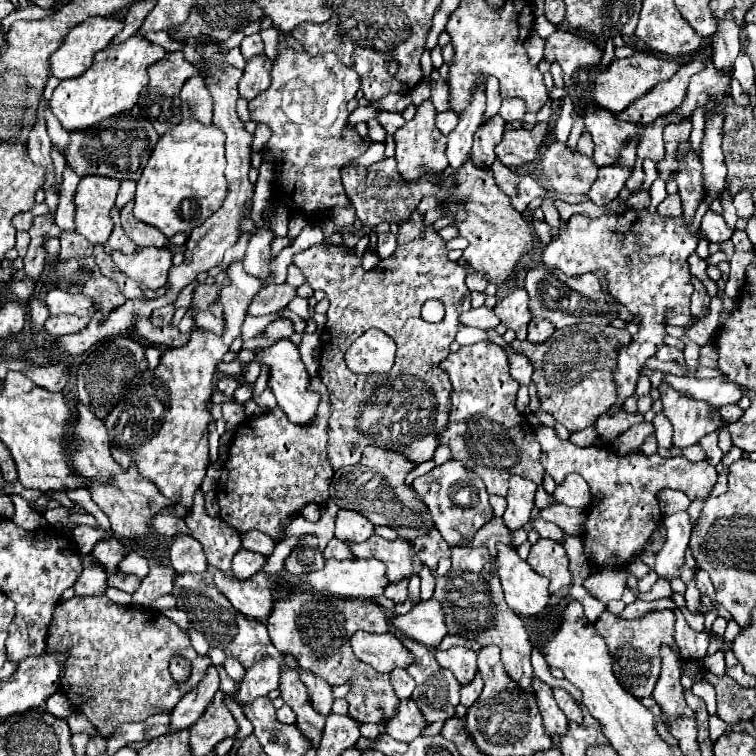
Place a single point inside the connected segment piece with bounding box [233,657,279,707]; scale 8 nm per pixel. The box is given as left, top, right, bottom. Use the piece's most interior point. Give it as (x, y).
(263, 677)

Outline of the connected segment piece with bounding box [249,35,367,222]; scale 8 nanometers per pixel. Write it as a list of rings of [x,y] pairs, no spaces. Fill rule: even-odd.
[[[281,35],[279,57],[275,59],[271,69],[271,85],[249,103],[249,111],[255,123],[265,123],[273,131],[271,139],[265,143],[261,153],[267,153],[275,163],[277,169],[275,189],[276,192],[279,191],[281,203],[285,201],[289,207],[291,215],[299,215],[308,222],[313,222],[313,219],[320,219],[335,207],[349,207],[349,197],[345,195],[339,169],[343,165],[349,165],[355,157],[367,151],[367,147],[341,147],[343,139],[359,139],[355,129],[347,129],[347,117],[349,117],[347,103],[355,97],[357,91],[359,91],[359,75],[351,67],[341,63],[335,53],[317,55],[317,57],[311,57],[307,53],[297,53],[285,45]]]

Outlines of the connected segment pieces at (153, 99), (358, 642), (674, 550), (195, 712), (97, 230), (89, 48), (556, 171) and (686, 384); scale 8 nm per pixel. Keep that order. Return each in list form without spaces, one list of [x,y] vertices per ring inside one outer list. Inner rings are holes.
[[[169,51],[163,59],[153,63],[147,71],[149,71],[149,85],[141,91],[139,107],[141,107],[141,113],[147,117],[147,121],[155,127],[155,131],[163,135],[167,129],[171,129],[173,125],[181,121],[181,111],[179,111],[181,109],[181,99],[179,99],[181,87],[185,85],[189,77],[195,77],[199,69],[193,63],[185,61],[181,51]]]
[[[357,631],[351,637],[351,647],[363,663],[369,663],[373,669],[381,673],[389,673],[395,667],[407,667],[413,663],[411,653],[401,645],[401,641],[393,633],[367,633]]]
[[[679,511],[665,517],[663,525],[667,529],[667,541],[665,547],[657,553],[653,569],[659,573],[659,577],[673,579],[679,577],[679,567],[683,565],[683,555],[691,535],[691,519],[687,511]]]
[[[213,665],[211,669],[207,669],[205,677],[199,681],[195,691],[189,691],[177,703],[175,711],[171,713],[171,729],[191,727],[203,715],[203,711],[211,703],[217,689],[219,689],[219,673],[217,673],[217,667]]]
[[[101,175],[81,177],[75,193],[75,229],[89,243],[105,243],[113,231],[109,211],[115,207],[119,181]]]
[[[89,17],[75,25],[59,49],[51,53],[51,75],[57,79],[79,77],[91,67],[93,55],[105,49],[121,29],[123,23],[117,17]]]
[[[551,143],[543,155],[543,173],[557,193],[587,193],[599,167],[583,155],[573,155],[565,143]]]
[[[665,375],[663,377],[675,391],[697,399],[711,403],[711,407],[721,407],[727,403],[737,403],[743,393],[739,391],[737,383],[729,379],[695,379],[695,377],[677,377],[677,375]]]

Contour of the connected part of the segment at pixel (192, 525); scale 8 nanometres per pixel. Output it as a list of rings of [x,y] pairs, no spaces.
[[[201,489],[195,493],[195,503],[191,507],[191,513],[185,517],[185,523],[191,535],[195,535],[195,539],[203,545],[208,563],[231,574],[231,561],[239,549],[235,543],[239,541],[239,533],[217,517],[207,515]]]

